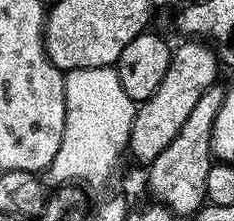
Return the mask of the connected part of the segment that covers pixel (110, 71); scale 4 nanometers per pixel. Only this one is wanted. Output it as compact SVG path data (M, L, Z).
M117 68L72 69L65 79L66 122L60 149L70 149L70 141L122 141L129 146L136 102L124 91Z

